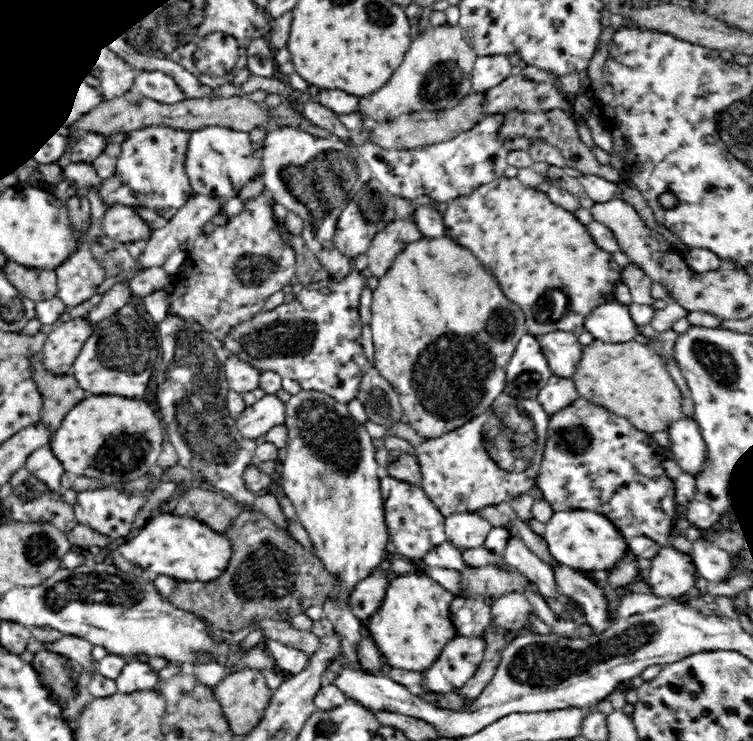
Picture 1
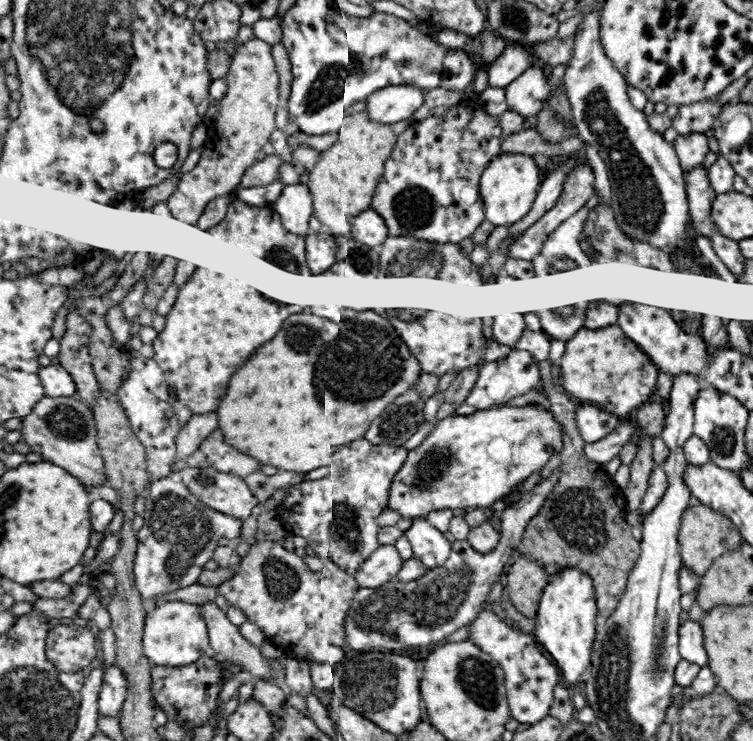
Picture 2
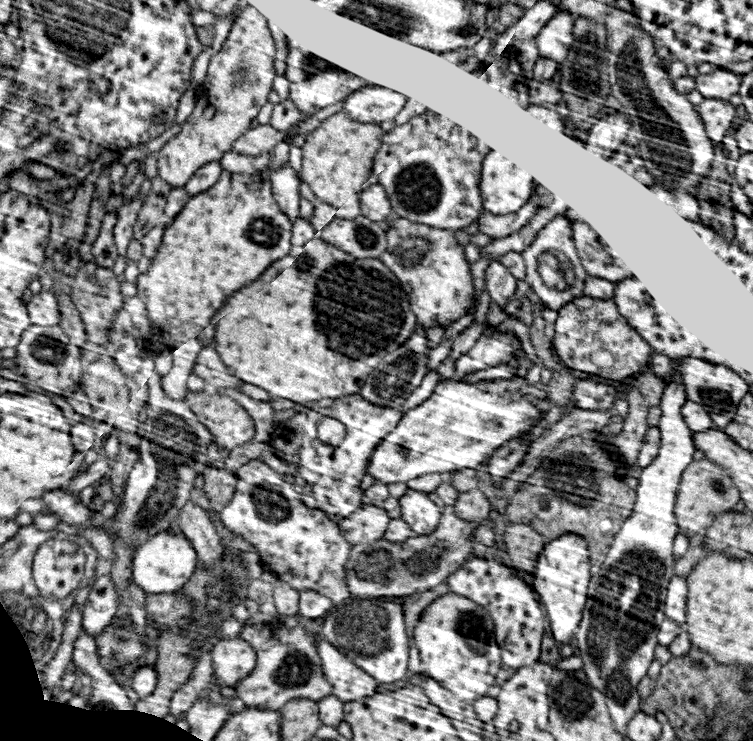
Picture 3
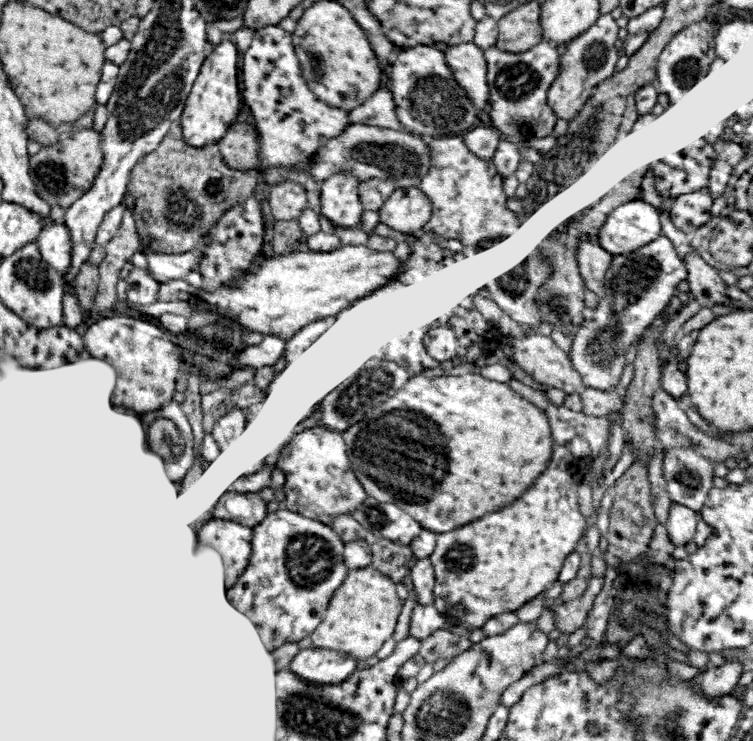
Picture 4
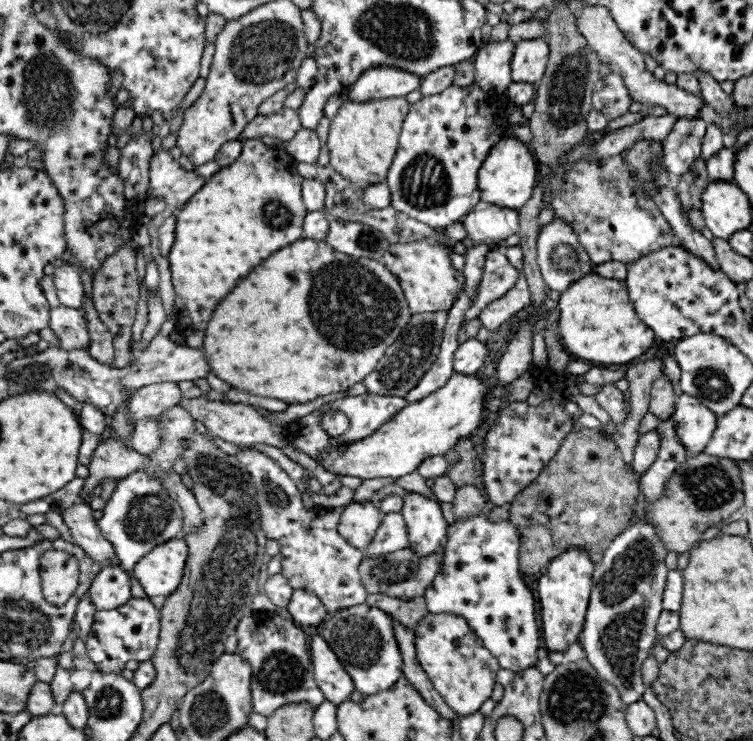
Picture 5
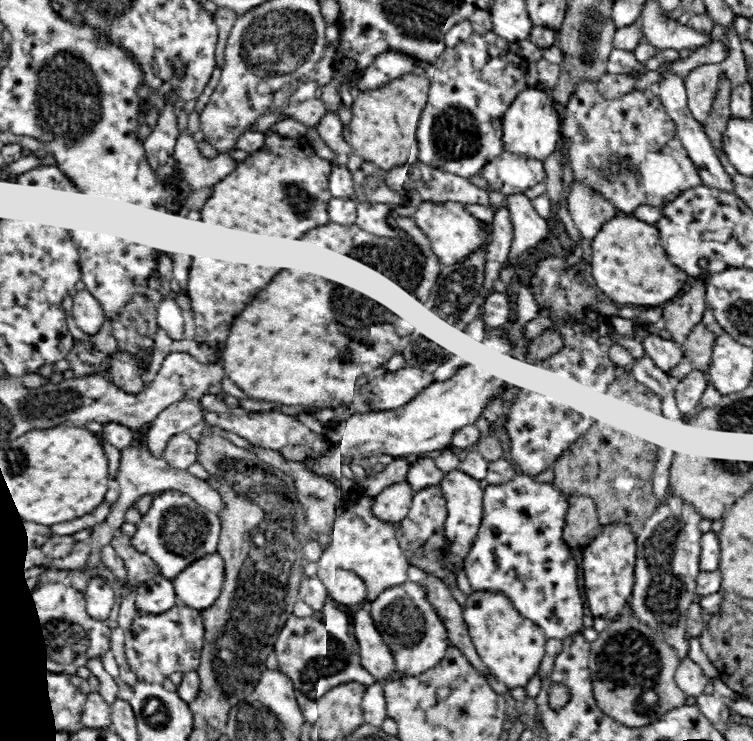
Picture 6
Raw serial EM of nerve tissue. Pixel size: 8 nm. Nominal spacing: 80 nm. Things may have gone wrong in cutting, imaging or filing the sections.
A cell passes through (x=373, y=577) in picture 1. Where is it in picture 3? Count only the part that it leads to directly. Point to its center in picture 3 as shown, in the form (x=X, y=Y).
(x=590, y=394)

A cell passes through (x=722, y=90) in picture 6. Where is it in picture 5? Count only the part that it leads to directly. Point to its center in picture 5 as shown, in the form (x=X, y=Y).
(x=692, y=182)

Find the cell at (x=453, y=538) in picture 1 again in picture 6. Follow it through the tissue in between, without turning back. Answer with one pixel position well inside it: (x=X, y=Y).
(x=530, y=229)

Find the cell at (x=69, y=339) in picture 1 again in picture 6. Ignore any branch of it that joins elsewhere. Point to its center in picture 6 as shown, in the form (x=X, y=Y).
(x=378, y=658)

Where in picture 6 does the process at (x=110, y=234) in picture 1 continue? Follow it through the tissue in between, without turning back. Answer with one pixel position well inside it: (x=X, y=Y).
(x=271, y=722)

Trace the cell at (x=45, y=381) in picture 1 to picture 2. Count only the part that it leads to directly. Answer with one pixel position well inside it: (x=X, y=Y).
(x=427, y=738)

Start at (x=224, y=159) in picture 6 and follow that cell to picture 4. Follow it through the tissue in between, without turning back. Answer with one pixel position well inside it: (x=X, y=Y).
(x=570, y=614)

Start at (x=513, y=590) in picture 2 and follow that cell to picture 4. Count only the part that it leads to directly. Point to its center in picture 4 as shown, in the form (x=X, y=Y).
(x=238, y=148)

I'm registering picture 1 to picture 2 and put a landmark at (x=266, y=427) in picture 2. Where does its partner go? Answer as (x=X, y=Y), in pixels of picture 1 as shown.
(x=418, y=277)

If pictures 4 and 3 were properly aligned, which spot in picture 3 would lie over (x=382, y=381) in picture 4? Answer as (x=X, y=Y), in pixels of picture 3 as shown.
(x=384, y=384)

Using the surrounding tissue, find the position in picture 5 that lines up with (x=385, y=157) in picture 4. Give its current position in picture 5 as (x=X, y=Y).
(x=391, y=570)

